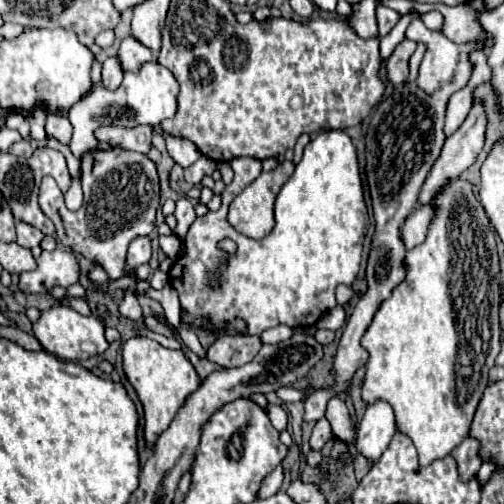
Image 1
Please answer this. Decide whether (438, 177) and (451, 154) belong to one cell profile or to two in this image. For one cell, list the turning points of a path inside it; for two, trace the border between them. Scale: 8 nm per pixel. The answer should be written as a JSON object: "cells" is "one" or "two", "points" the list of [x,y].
{"cells":"one","points":[[439,166]]}

